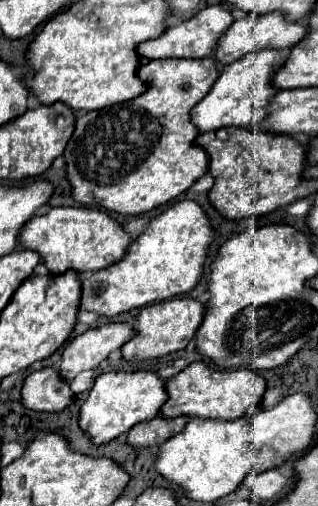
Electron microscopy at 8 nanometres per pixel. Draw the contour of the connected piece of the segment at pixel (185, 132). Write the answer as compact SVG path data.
M210 57L158 59L140 65L136 75L146 85L140 97L76 119L76 129L64 149L66 179L76 203L96 203L120 215L144 215L184 193L206 173L208 155L194 145L198 131L190 121L190 109L216 81L216 61Z

